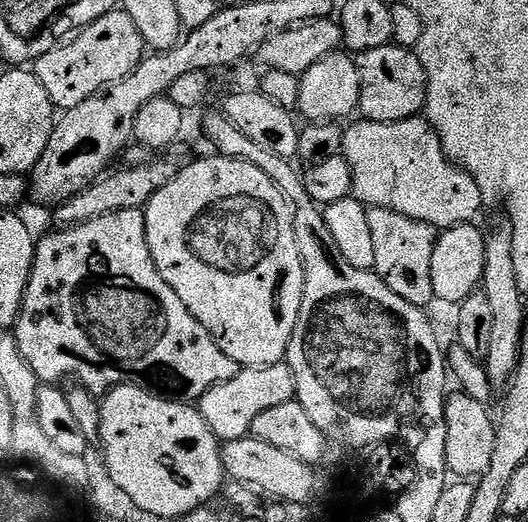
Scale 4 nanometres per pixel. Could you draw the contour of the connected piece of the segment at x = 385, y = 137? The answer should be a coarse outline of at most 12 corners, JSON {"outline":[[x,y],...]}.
{"outline":[[427,119],[344,128],[352,195],[437,230],[477,219],[478,182]]}

